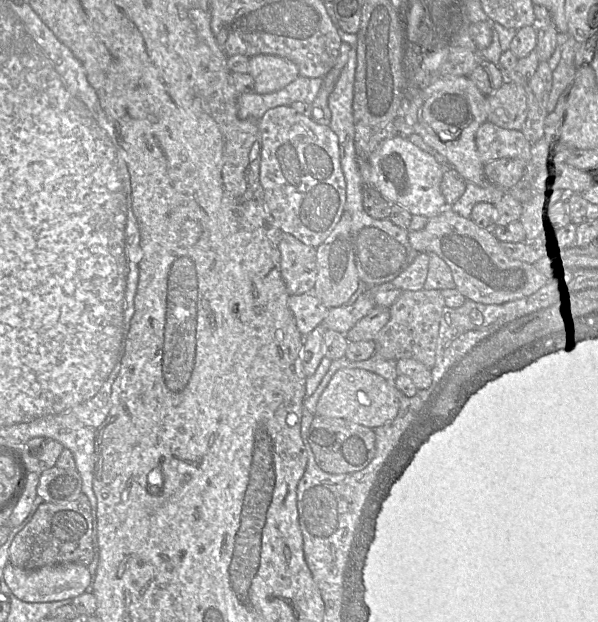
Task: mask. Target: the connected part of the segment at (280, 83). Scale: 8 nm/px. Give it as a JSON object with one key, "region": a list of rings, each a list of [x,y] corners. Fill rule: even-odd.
{"region":[[[276,55],[250,57],[248,74],[254,80],[254,92],[257,94],[279,91],[300,76],[295,63]]]}

